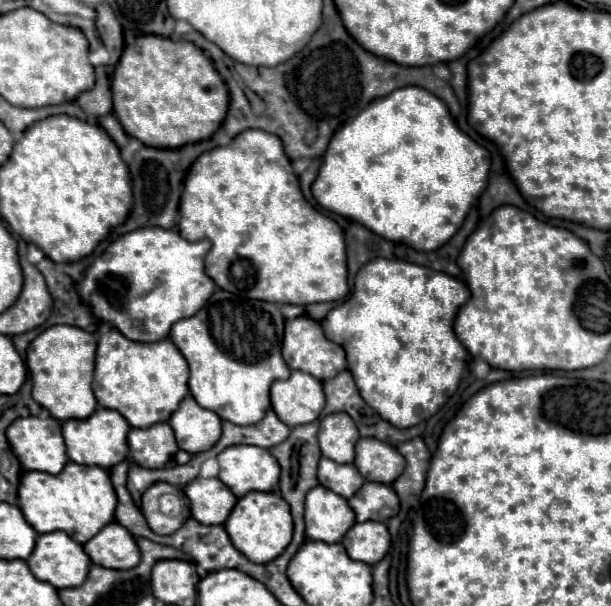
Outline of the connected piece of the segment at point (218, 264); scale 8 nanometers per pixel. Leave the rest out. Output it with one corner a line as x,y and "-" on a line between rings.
244,130
228,146
212,148
192,162
180,196
178,228
180,236
190,242
204,238
212,242
214,236
214,258
210,250
206,254
206,272
226,292
278,304
334,302
348,294
342,228
304,200
282,140
264,130

